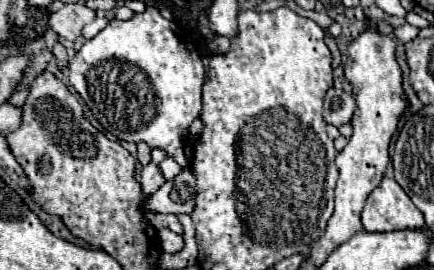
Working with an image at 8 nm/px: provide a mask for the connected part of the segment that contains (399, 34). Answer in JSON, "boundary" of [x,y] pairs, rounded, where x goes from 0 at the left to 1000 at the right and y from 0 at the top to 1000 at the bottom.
{"boundary":[[[929,89],[929,96],[919,96],[919,104],[910,104],[910,141],[915,148],[924,148],[924,156],[942,156],[942,148],[952,148],[956,133],[961,133],[961,104],[956,96],[947,96],[947,89]]]}

